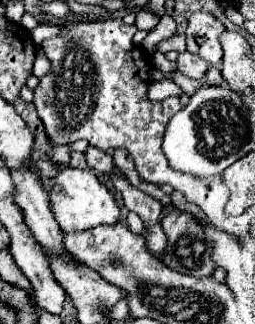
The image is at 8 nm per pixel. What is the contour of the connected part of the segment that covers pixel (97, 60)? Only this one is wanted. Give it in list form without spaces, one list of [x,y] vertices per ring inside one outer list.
[[[120,18],[98,20],[98,22],[66,22],[60,36],[44,40],[40,44],[40,48],[48,54],[52,62],[50,72],[40,80],[38,88],[34,90],[34,106],[46,126],[46,134],[50,134],[54,142],[62,142],[62,144],[70,144],[78,138],[86,138],[90,144],[94,144],[100,150],[124,146],[132,154],[136,162],[136,170],[142,174],[144,180],[154,182],[154,184],[170,184],[174,190],[184,192],[188,202],[198,204],[206,212],[208,220],[222,224],[226,214],[224,214],[224,204],[220,202],[228,202],[228,196],[230,196],[222,178],[220,176],[190,178],[182,172],[172,170],[162,154],[160,146],[162,146],[166,120],[170,120],[180,110],[180,98],[170,96],[162,102],[150,102],[146,98],[146,88],[152,82],[150,78],[152,64],[146,52],[134,46],[132,42],[134,32],[136,32],[136,26],[126,26]]]

